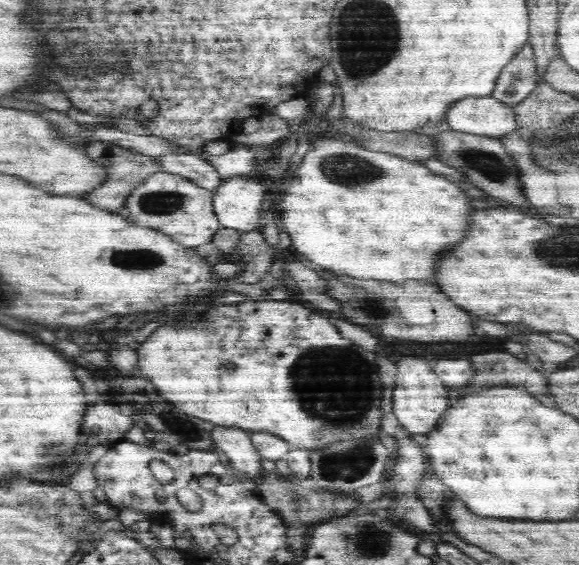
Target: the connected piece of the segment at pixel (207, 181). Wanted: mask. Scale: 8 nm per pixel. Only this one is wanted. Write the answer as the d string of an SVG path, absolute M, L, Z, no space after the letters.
M171 149L171 151L161 153L161 155L149 155L149 158L159 166L161 171L178 173L211 191L221 181L215 166L200 153L191 154L185 151L183 153L175 153Z

